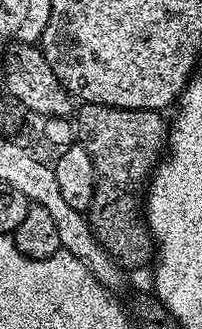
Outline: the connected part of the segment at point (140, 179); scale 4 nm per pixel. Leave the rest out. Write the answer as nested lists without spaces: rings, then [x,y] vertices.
[[[87,102],[81,103],[74,112],[74,121],[80,127],[78,142],[84,147],[86,154],[90,154],[90,162],[94,164],[94,200],[90,202],[86,213],[88,225],[97,242],[124,270],[140,268],[148,263],[151,265],[154,260],[152,233],[148,231],[146,218],[142,213],[142,193],[146,188],[146,179],[166,148],[170,124],[160,116],[163,115],[155,108],[115,108]]]

